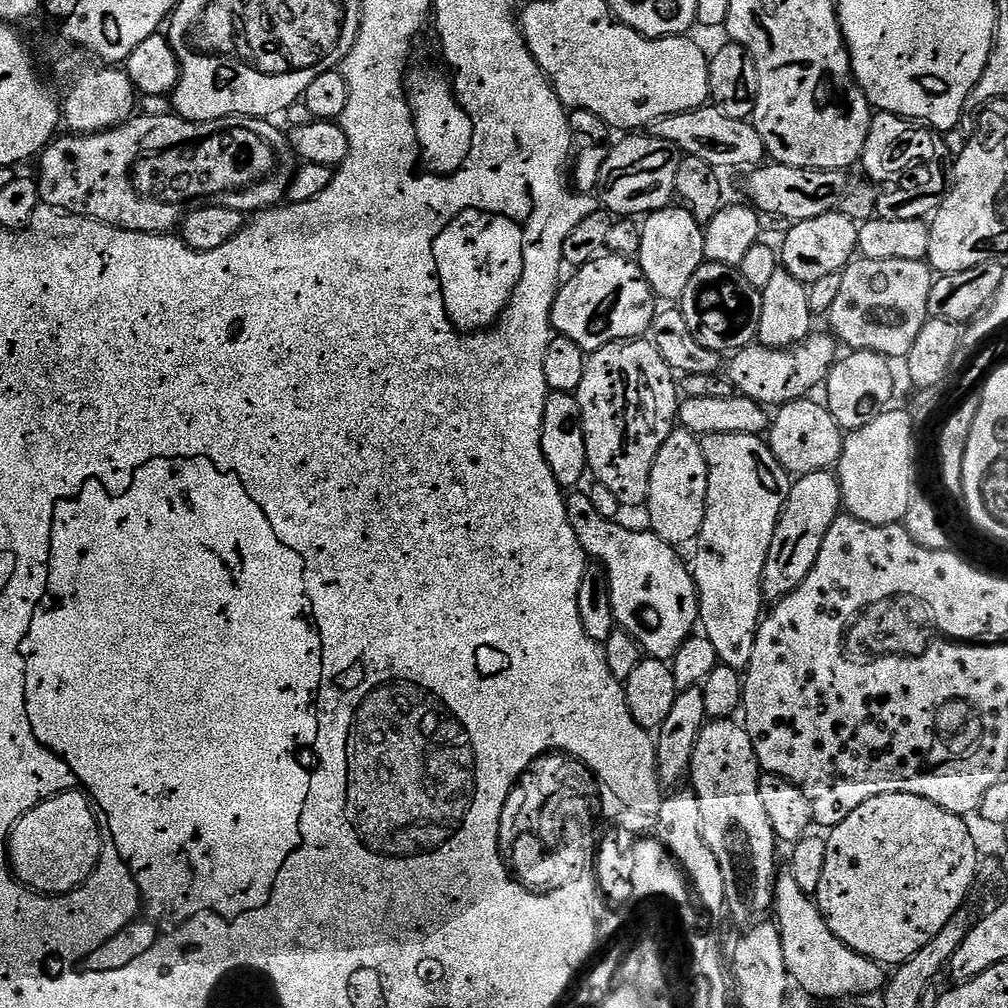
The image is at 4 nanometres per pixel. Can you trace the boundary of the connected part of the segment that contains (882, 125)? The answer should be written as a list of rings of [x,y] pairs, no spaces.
[[[889,112],[875,113],[863,147],[863,175],[876,192],[877,215],[888,221],[929,217],[947,191],[952,160],[942,142],[923,125]]]

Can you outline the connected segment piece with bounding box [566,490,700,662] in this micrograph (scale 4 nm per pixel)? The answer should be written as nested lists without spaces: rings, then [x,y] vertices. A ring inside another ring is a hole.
[[[573,491],[567,497],[566,503],[570,526],[574,526],[574,534],[578,534],[578,542],[584,547],[585,553],[606,570],[617,625],[640,645],[645,657],[671,661],[678,646],[682,646],[682,642],[686,642],[688,637],[697,631],[700,619],[700,596],[696,593],[696,583],[689,565],[687,563],[684,565],[676,557],[677,549],[662,538],[654,534],[649,535],[647,531],[635,532],[632,528],[623,528],[616,520],[602,518],[602,514],[594,510],[594,502],[590,502],[587,491]]]

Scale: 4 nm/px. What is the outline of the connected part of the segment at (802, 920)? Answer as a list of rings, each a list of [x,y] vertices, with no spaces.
[[[780,874],[776,877],[776,889],[772,899],[774,923],[782,938],[782,955],[786,957],[786,970],[791,983],[796,984],[808,996],[817,996],[820,1000],[844,1000],[847,996],[872,996],[881,991],[886,983],[886,968],[875,960],[867,960],[850,946],[846,946],[830,930],[826,918],[820,912],[815,899],[808,896],[794,882],[791,874]]]

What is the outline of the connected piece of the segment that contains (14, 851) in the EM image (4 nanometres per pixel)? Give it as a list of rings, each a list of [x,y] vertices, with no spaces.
[[[78,791],[48,797],[20,817],[8,841],[9,863],[25,887],[43,895],[67,895],[92,876],[100,860],[100,826],[88,797]]]

